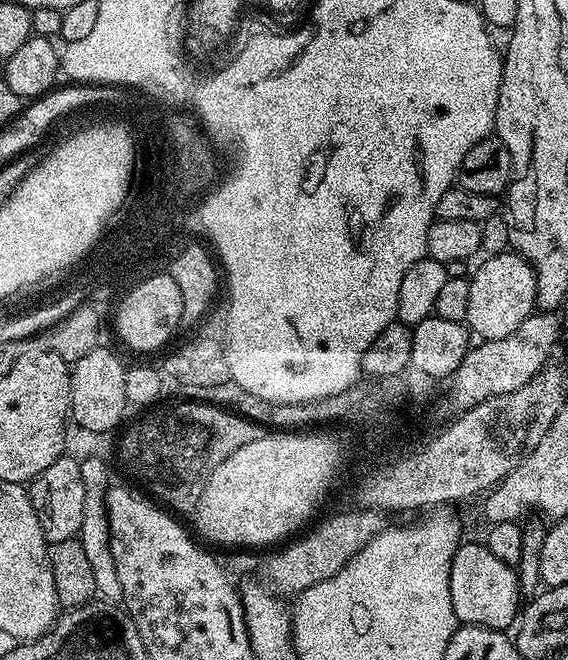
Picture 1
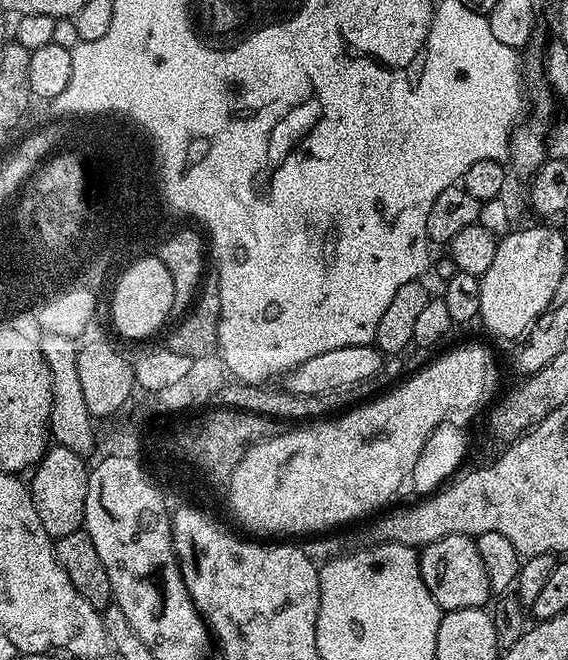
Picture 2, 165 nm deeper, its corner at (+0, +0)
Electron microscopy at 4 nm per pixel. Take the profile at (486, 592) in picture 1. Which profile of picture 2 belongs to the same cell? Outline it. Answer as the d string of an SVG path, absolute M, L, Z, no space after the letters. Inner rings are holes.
M450 534L446 538L438 538L438 542L430 542L419 549L420 577L426 582L426 590L438 602L444 612L453 612L463 608L484 608L488 596L493 595L490 582L486 578L486 566L482 564L482 554L478 554L478 546L471 536Z

